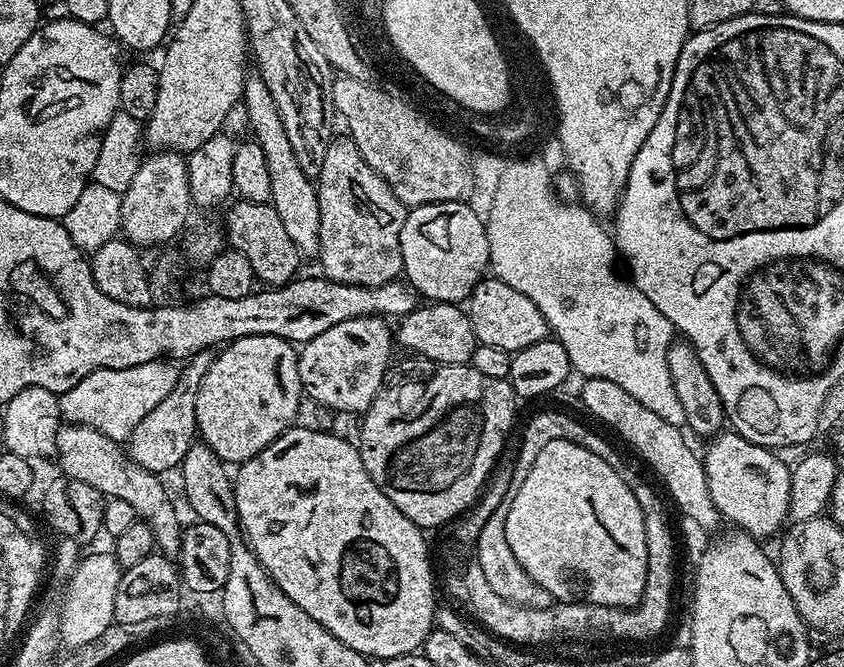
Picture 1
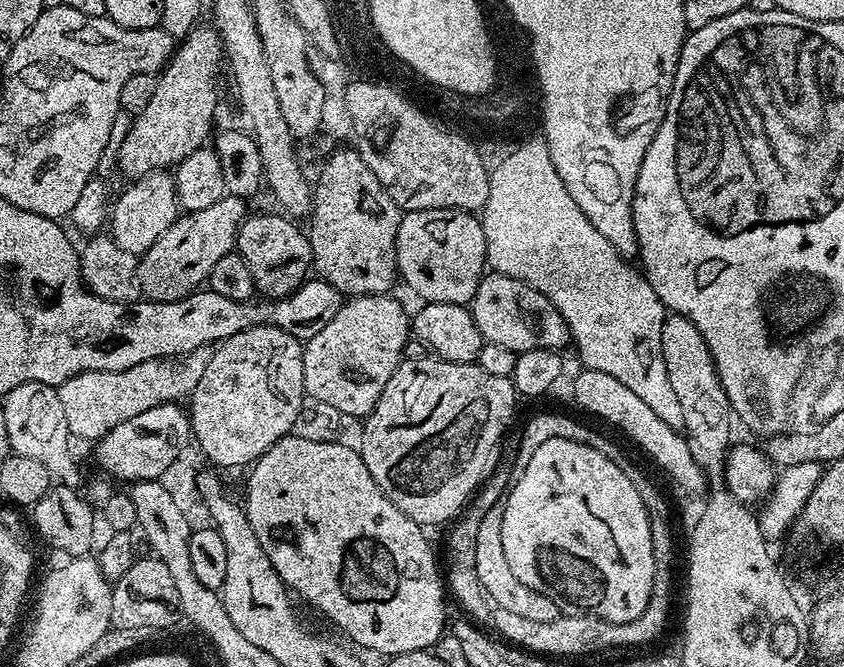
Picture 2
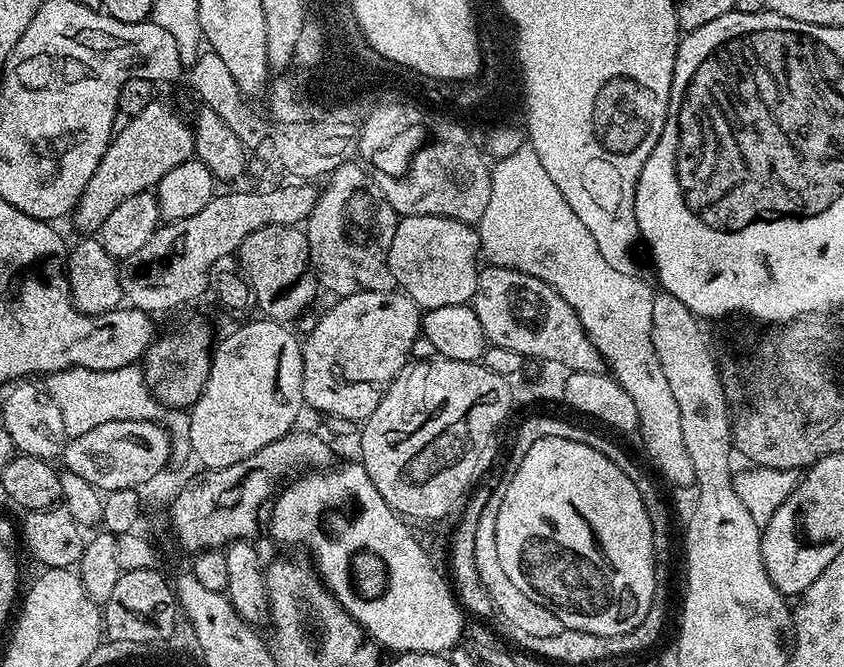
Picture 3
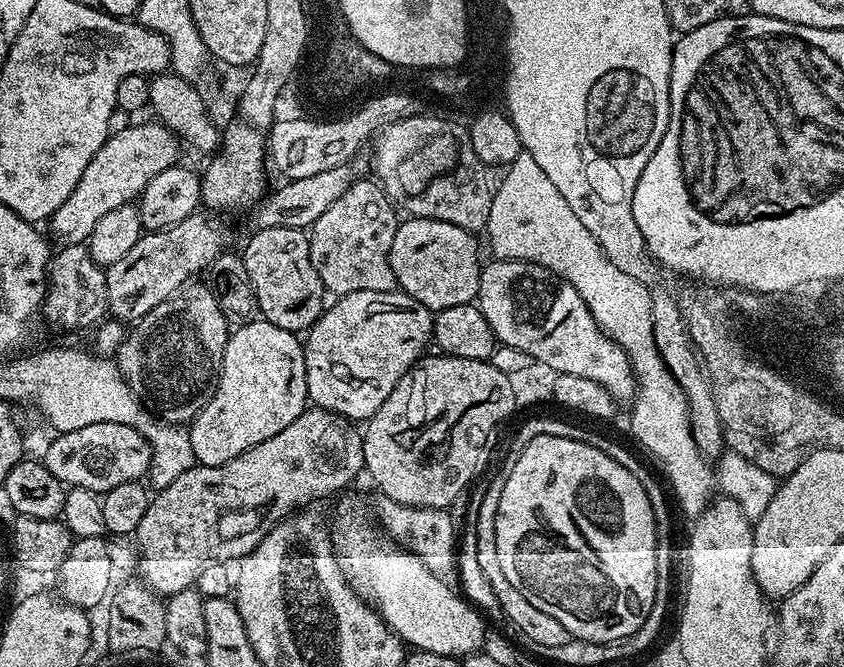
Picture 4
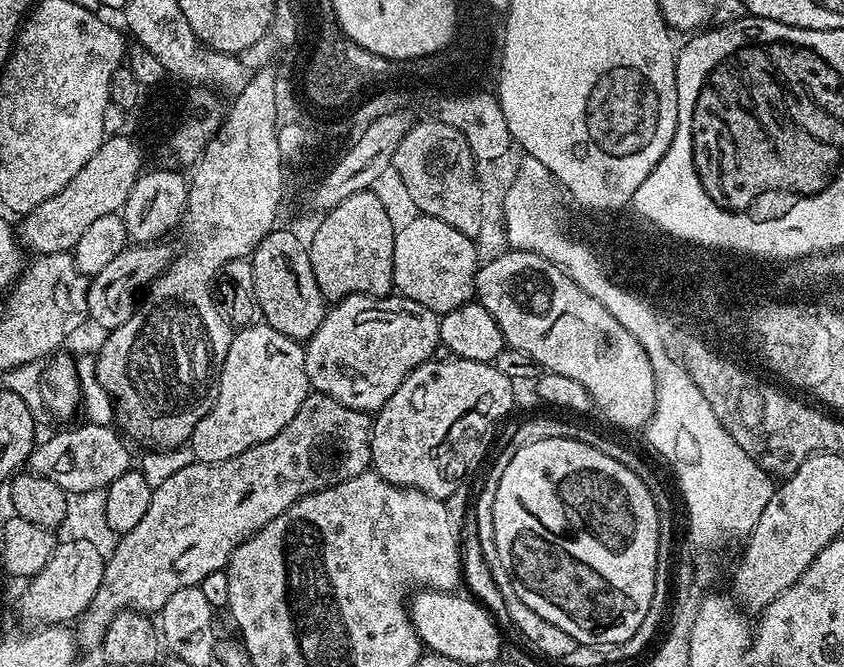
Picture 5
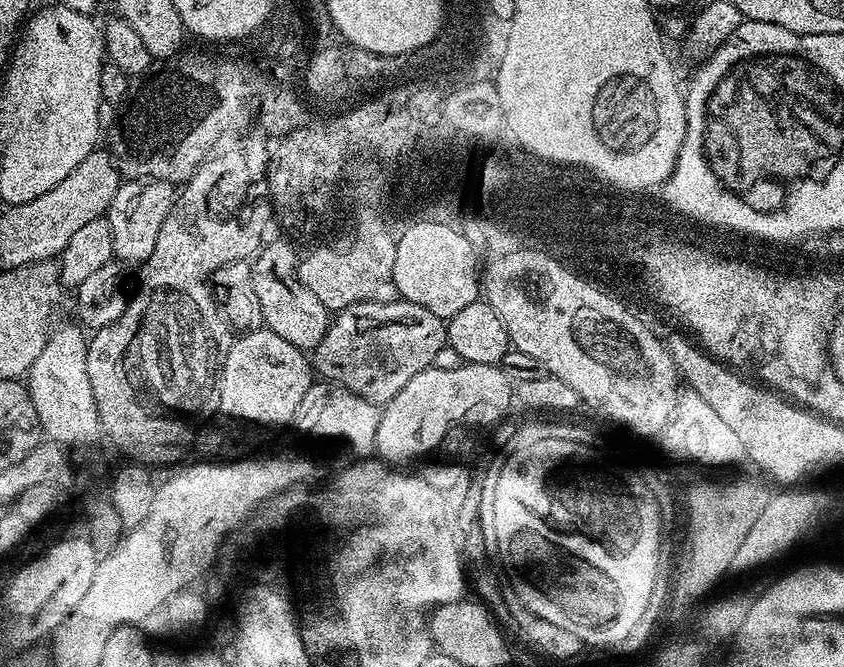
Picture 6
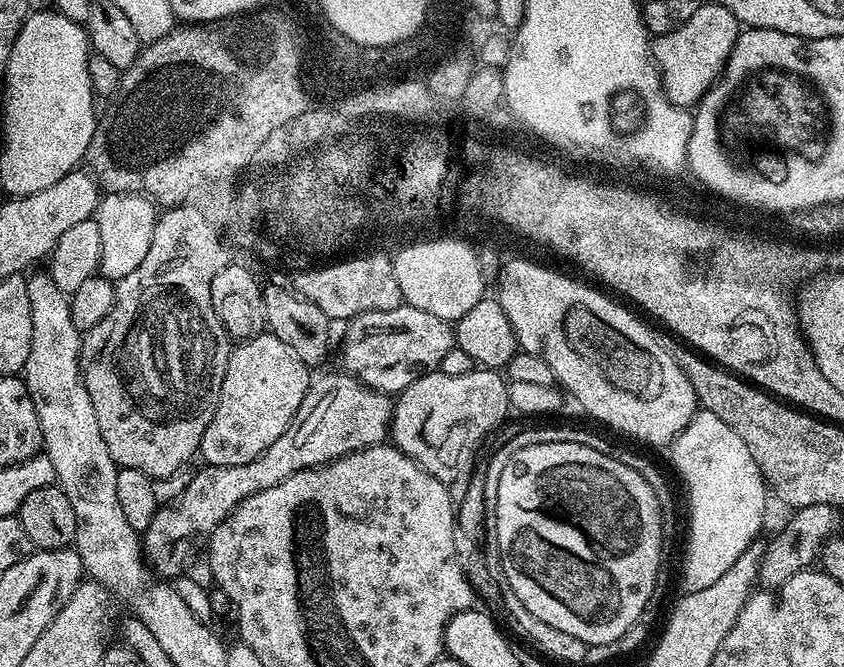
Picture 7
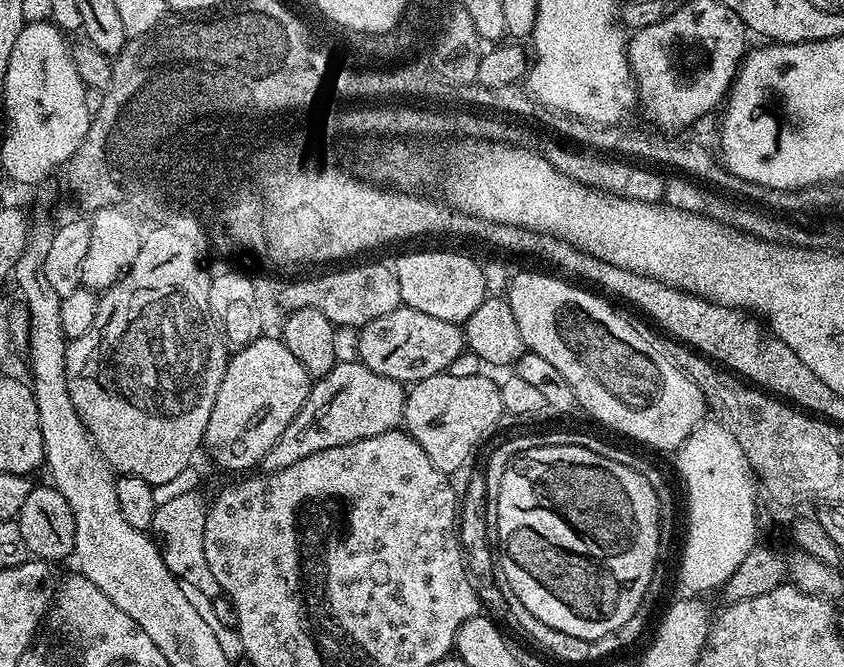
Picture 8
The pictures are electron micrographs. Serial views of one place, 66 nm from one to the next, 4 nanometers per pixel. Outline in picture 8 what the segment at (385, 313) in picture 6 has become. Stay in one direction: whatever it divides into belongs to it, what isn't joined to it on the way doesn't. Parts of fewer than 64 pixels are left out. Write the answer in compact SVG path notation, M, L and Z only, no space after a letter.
M407 306L382 314L382 318L376 318L359 329L357 336L359 361L370 372L401 382L425 380L439 372L447 372L453 367L451 364L466 352L461 325L433 318L431 314L422 314L422 310Z

